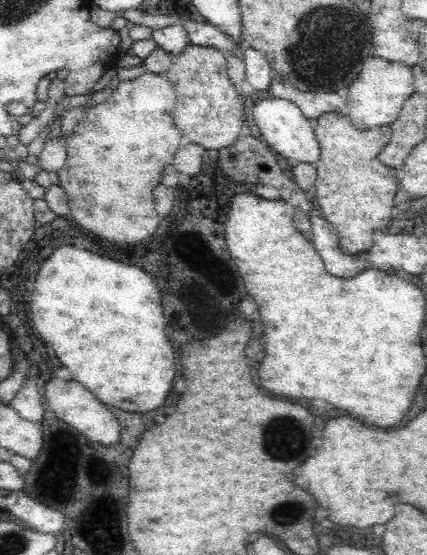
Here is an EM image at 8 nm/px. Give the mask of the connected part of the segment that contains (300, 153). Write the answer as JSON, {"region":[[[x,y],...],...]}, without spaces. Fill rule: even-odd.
{"region":[[[262,97],[261,99],[264,101],[258,101],[258,105],[249,113],[255,133],[258,133],[279,159],[287,157],[295,163],[317,162],[321,156],[321,149],[314,132],[314,122],[306,119],[298,104],[279,98]]]}

